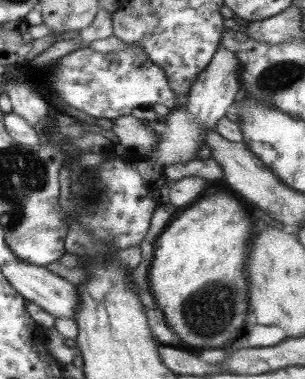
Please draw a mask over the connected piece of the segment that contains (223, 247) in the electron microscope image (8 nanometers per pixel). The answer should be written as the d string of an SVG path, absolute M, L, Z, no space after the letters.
M217 192L213 196L202 195L183 216L175 222L167 222L165 230L155 237L152 244L152 261L147 268L147 278L156 308L161 310L167 328L181 340L182 346L200 351L207 348L227 349L245 334L241 326L247 316L247 240L253 226L247 210L239 202Z

